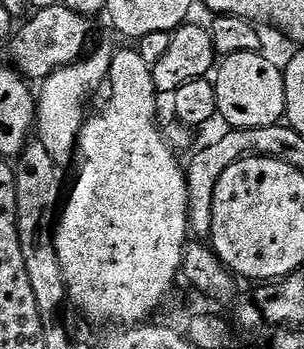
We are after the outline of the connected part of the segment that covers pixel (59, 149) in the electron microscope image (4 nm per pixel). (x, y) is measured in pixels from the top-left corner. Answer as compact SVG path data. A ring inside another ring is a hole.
M102 45L98 50L87 52L85 58L73 61L68 67L60 67L52 75L48 75L41 82L36 93L36 140L44 145L58 167L64 166L66 160L73 158L76 153L78 136L82 130L82 123L88 116L86 100L107 84L112 59L115 50Z

